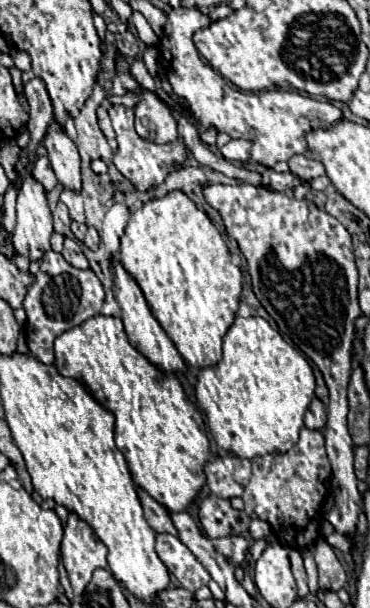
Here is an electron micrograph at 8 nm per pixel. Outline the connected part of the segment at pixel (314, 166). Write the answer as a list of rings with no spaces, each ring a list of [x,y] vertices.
[[[293,155],[287,161],[287,165],[289,165],[291,173],[297,175],[299,179],[303,179],[303,181],[311,181],[311,179],[325,173],[325,169],[323,169],[323,165],[319,161],[313,161],[313,159],[305,157],[305,155]]]

